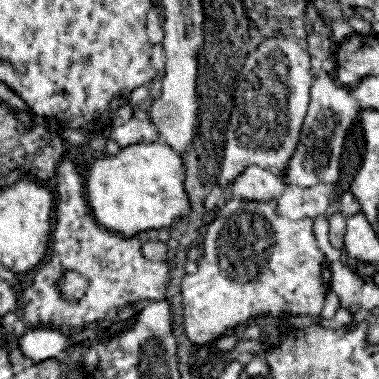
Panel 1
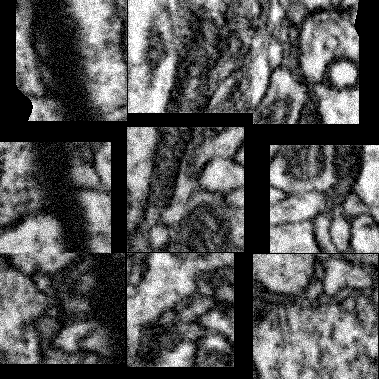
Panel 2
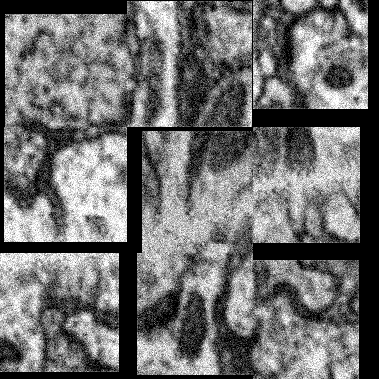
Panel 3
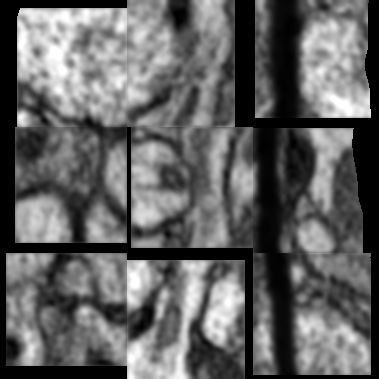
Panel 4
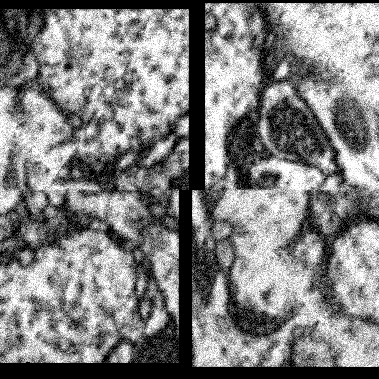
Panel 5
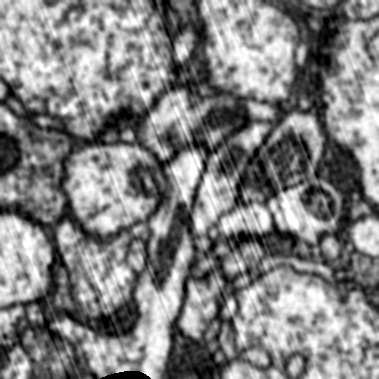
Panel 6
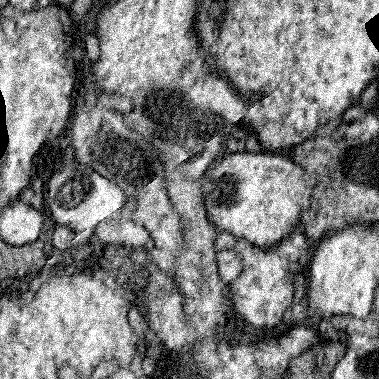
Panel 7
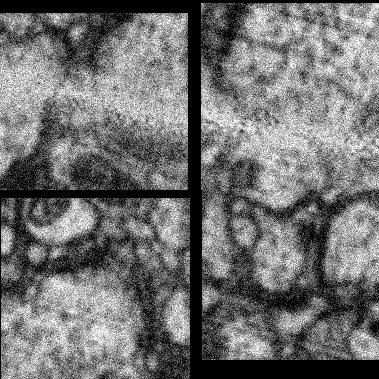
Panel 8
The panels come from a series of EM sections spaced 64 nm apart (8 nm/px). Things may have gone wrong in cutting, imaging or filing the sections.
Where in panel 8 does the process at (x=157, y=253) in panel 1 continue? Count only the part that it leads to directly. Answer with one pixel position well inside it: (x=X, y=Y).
(x=244, y=232)

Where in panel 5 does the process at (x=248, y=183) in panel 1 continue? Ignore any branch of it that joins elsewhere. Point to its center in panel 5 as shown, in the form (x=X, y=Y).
(x=291, y=181)

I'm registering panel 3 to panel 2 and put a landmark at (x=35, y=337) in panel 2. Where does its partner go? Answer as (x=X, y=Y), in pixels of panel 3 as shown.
(x=35, y=329)

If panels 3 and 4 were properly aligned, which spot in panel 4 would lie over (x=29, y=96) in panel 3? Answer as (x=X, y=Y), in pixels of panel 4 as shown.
(x=84, y=88)

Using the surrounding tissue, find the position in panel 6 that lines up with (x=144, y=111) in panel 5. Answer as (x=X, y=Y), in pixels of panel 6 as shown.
(x=41, y=76)

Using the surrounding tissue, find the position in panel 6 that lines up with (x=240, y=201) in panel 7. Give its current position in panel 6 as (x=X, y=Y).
(x=124, y=191)

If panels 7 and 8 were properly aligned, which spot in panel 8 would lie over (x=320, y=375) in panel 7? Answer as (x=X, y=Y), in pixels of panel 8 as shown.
(x=334, y=342)

